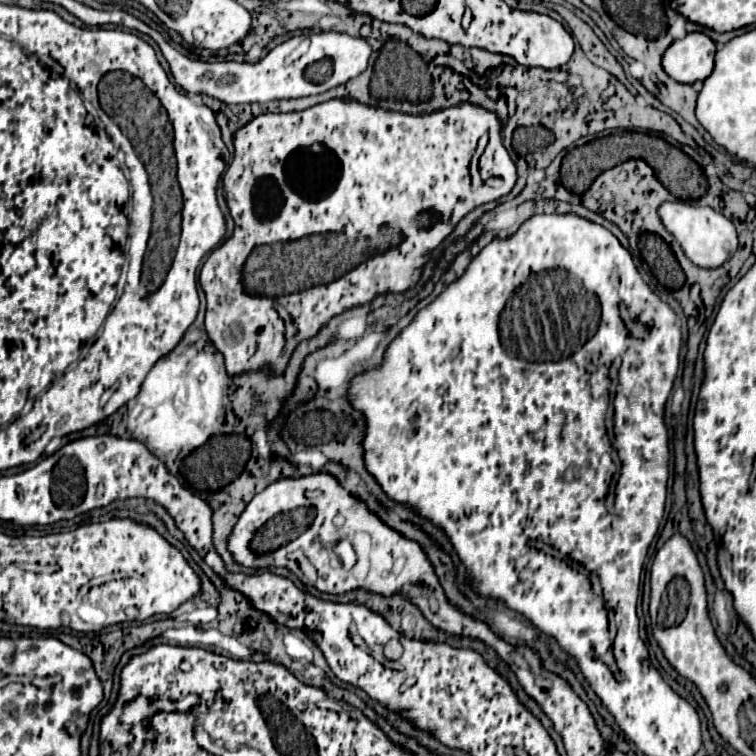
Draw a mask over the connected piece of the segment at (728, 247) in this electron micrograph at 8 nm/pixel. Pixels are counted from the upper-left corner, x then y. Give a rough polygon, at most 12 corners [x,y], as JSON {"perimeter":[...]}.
{"perimeter":[[665,202],[659,216],[701,268],[737,252],[737,230],[709,206]]}

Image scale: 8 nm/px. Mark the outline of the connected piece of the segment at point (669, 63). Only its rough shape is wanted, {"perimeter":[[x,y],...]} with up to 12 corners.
{"perimeter":[[691,32],[665,50],[663,70],[693,84],[711,74],[715,42]]}

